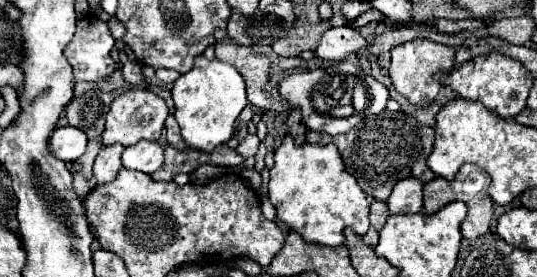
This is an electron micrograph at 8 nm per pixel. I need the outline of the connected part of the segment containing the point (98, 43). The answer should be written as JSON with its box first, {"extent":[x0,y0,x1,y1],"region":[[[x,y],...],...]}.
{"extent":[65,16,115,82],"region":[[[85,16],[77,22],[77,32],[71,44],[65,46],[65,58],[73,66],[77,82],[97,82],[115,70],[111,50],[113,36],[103,20]]]}

